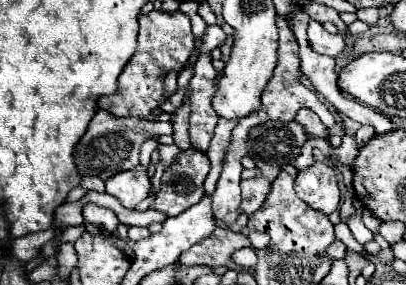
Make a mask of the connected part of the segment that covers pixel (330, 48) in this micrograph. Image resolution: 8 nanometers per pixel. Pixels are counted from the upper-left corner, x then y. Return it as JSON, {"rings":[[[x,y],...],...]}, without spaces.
{"rings":[[[310,22],[310,28],[308,28],[308,34],[310,34],[310,46],[314,52],[318,54],[326,54],[326,56],[332,56],[332,58],[338,58],[344,48],[346,48],[346,42],[340,34],[328,34],[322,24],[318,22]]]}

